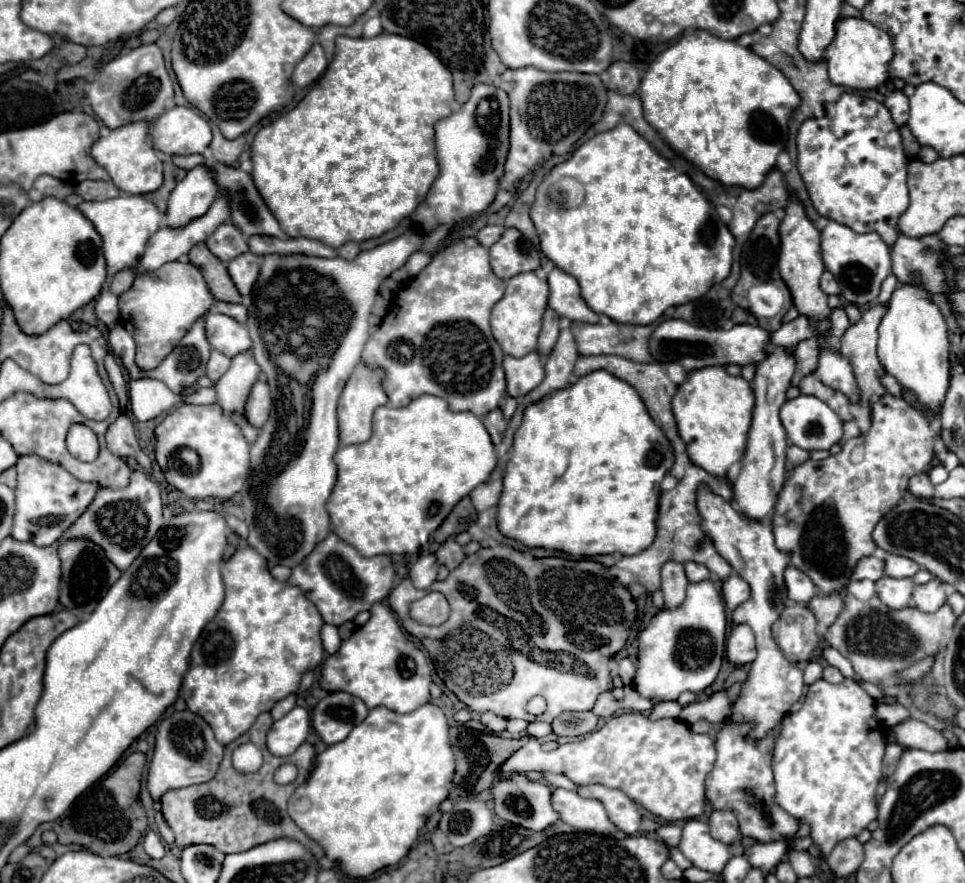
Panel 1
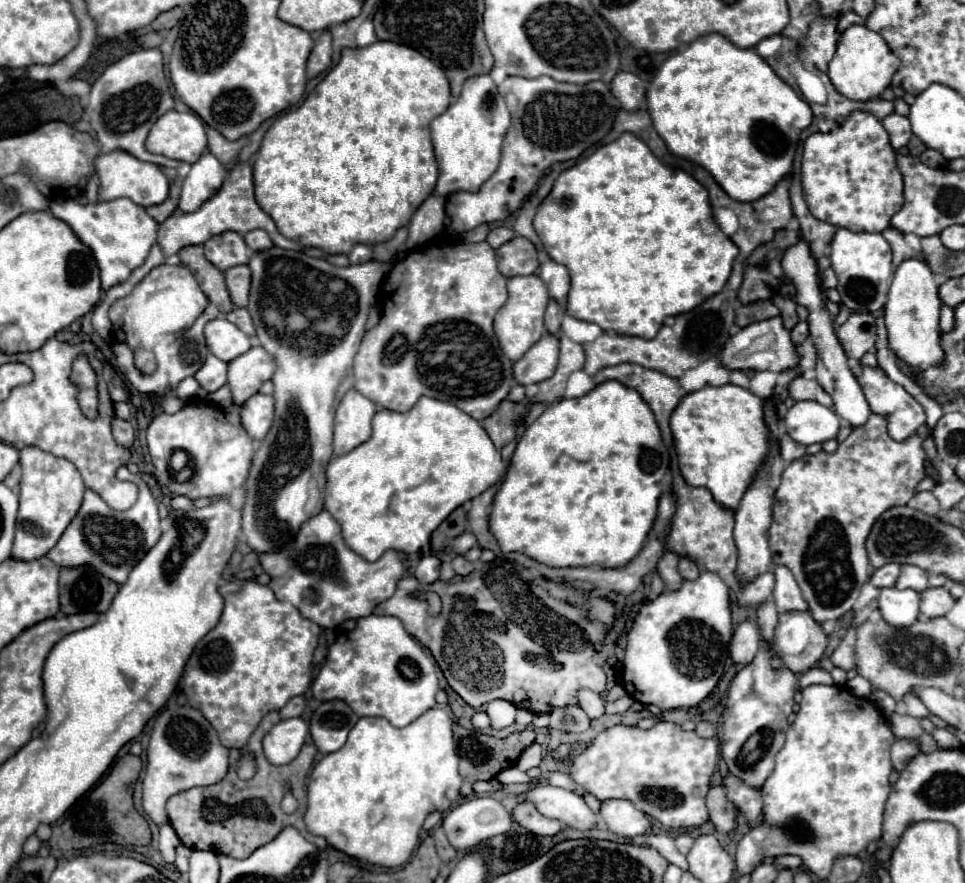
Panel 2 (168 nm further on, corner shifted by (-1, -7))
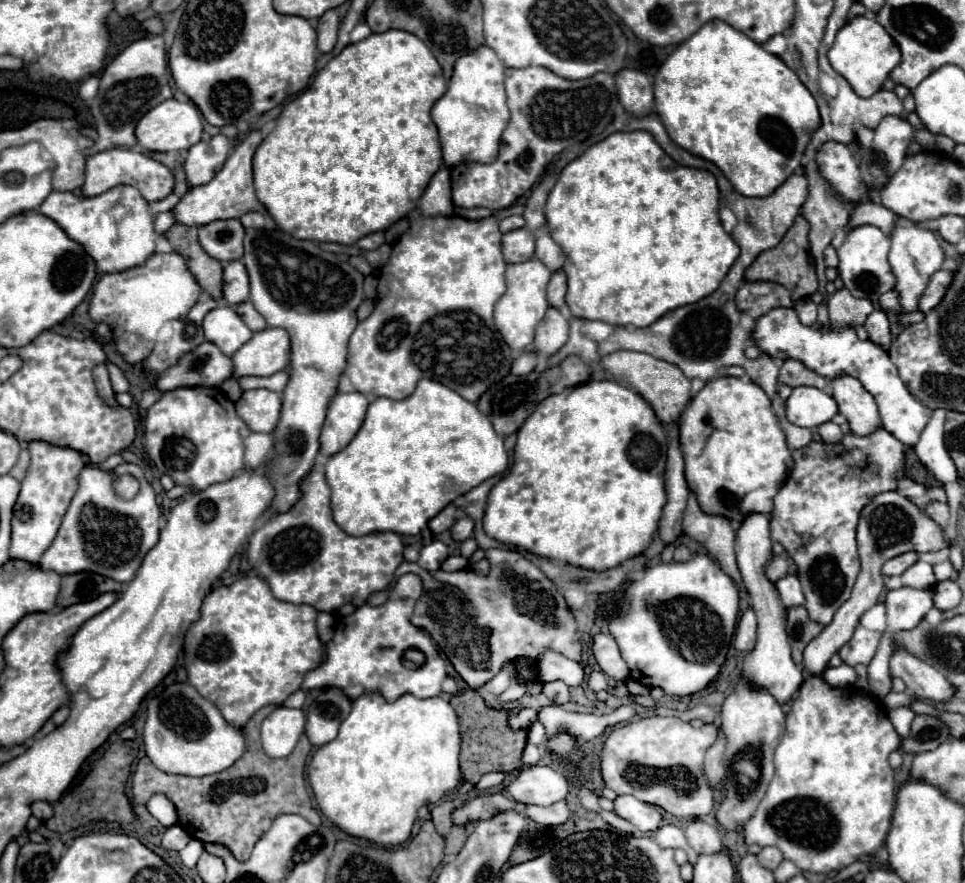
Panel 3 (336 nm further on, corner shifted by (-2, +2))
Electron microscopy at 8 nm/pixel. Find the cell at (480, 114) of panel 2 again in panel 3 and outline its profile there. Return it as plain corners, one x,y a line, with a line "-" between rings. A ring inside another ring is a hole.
479,47
455,63
447,93
433,105
431,119
437,125
443,163
457,167
465,163
493,163
499,153
501,133
509,123
509,107
503,87
505,65
489,47

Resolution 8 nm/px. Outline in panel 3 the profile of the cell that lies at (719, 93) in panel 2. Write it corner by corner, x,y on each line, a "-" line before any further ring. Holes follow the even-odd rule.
723,21
705,23
695,35
683,41
659,67
655,75
655,111
669,137
689,153
715,163
731,185
747,197
767,197
799,165
821,117
817,103
799,77
759,43

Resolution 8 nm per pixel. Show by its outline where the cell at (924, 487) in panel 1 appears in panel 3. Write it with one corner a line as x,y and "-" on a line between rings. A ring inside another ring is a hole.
931,501
927,507
925,507
925,513
935,519
941,527
947,525
947,519
949,519
949,507
947,503
941,503
941,501

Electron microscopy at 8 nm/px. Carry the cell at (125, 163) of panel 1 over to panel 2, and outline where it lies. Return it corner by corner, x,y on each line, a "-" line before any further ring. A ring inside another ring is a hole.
114,150
110,154
100,154
94,160
94,168
96,168
96,174
100,178
100,188
98,188
98,200
100,202
126,196
132,202
146,208
146,206
162,204
166,200
166,196
168,196
168,178
160,170
160,166
154,166
150,162
142,162
142,160
134,158
128,152

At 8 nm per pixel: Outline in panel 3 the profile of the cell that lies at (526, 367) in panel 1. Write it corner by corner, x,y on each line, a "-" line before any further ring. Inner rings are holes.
549,307
547,315
543,317
543,321
539,323
537,331
535,331
535,341
531,345
531,351
537,355
555,355
567,341
567,333
569,333
569,325
567,319
561,315
559,309

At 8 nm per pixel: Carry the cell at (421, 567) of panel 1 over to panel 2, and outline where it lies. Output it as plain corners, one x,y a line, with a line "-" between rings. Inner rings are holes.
436,556
422,558
420,564
416,566
416,572
414,572
414,576
418,578
418,582
424,584
424,586
436,582
438,574
440,574
440,560

